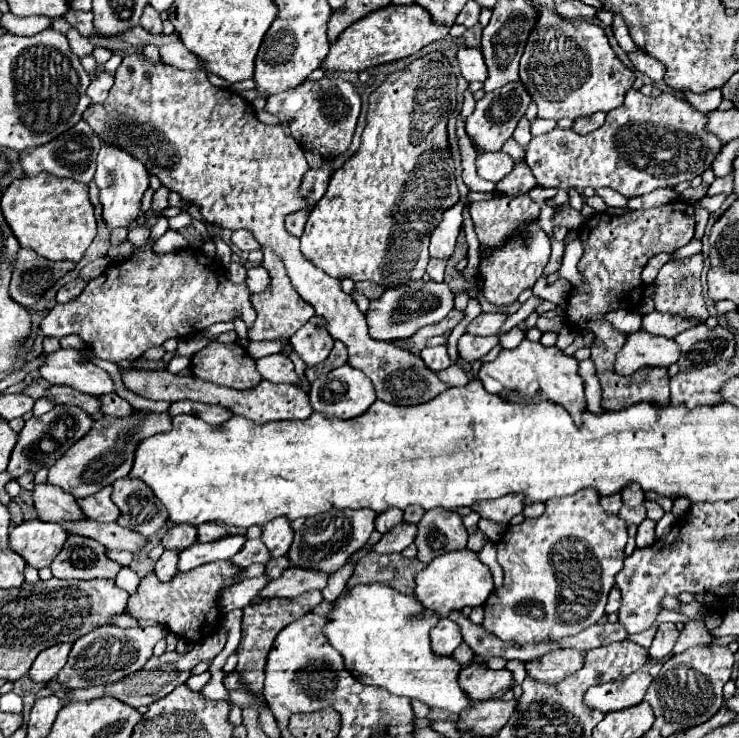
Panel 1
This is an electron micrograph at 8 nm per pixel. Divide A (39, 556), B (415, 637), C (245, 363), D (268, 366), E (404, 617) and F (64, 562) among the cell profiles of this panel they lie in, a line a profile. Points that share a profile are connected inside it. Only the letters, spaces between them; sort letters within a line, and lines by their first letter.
A
B E
C
D
F

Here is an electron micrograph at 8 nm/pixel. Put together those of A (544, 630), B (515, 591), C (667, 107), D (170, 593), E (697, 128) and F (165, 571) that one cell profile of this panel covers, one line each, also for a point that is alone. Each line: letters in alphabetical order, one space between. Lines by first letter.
A B
C E
D
F

